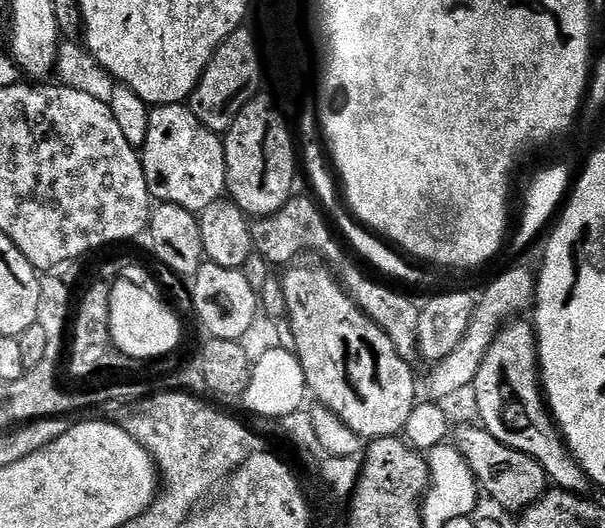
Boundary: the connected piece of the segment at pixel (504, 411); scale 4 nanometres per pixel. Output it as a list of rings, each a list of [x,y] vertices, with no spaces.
[[[514,320],[504,325],[485,354],[473,385],[475,406],[479,409],[478,421],[501,444],[517,448],[517,452],[525,452],[525,456],[533,456],[558,489],[586,495],[588,471],[571,455],[567,441],[559,433],[559,427],[547,408],[547,399],[541,389],[535,328],[530,321],[523,321]]]

